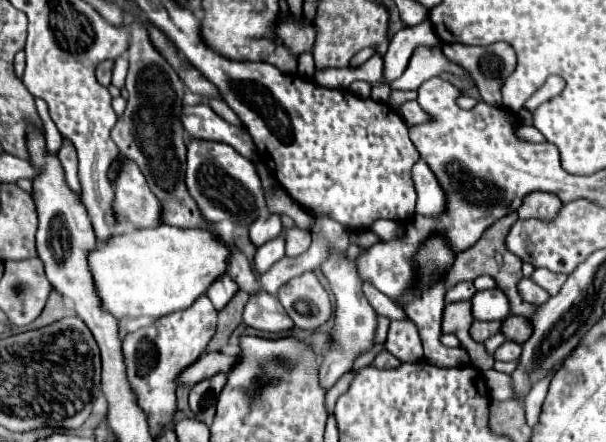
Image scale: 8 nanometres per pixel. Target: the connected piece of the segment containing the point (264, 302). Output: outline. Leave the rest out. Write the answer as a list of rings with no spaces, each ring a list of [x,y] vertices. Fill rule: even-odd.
[[[259,289],[257,293],[253,293],[249,297],[249,301],[243,309],[243,321],[249,327],[273,331],[273,333],[293,327],[293,321],[285,313],[279,299],[273,297],[271,293],[265,293],[265,289]]]

